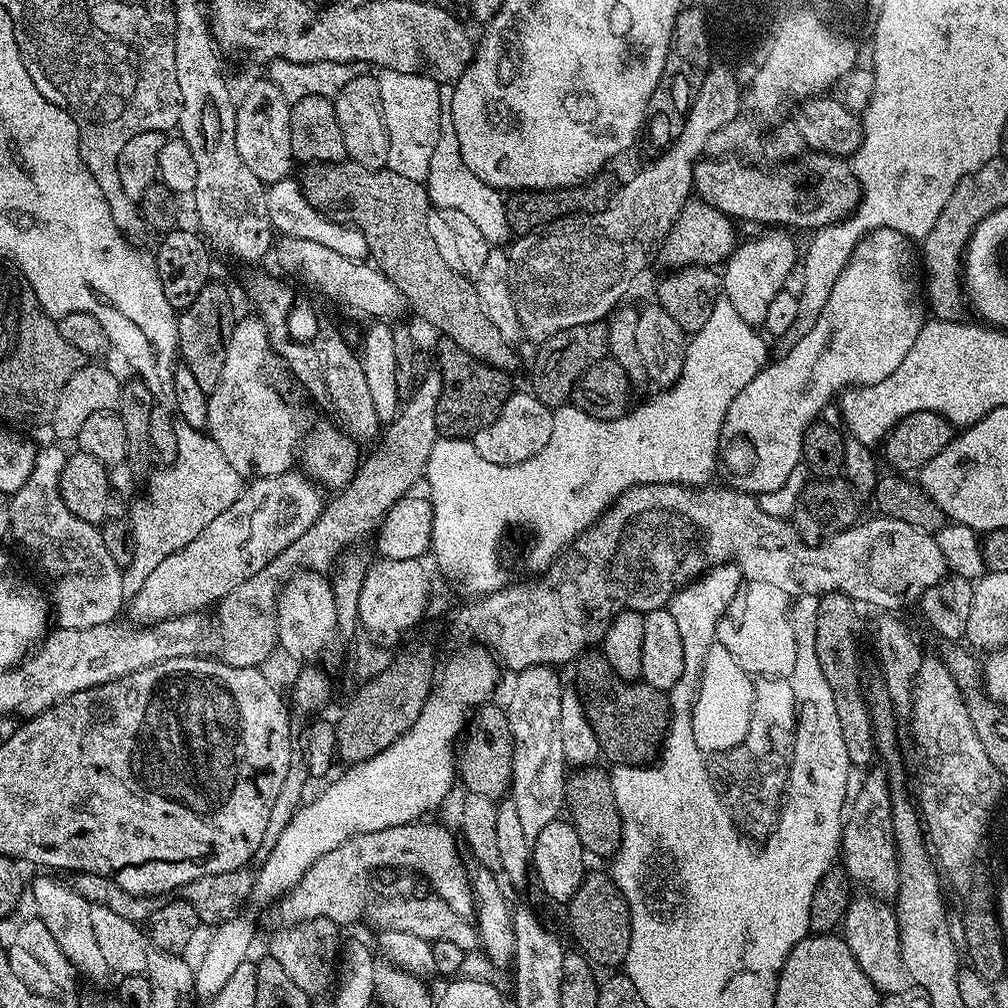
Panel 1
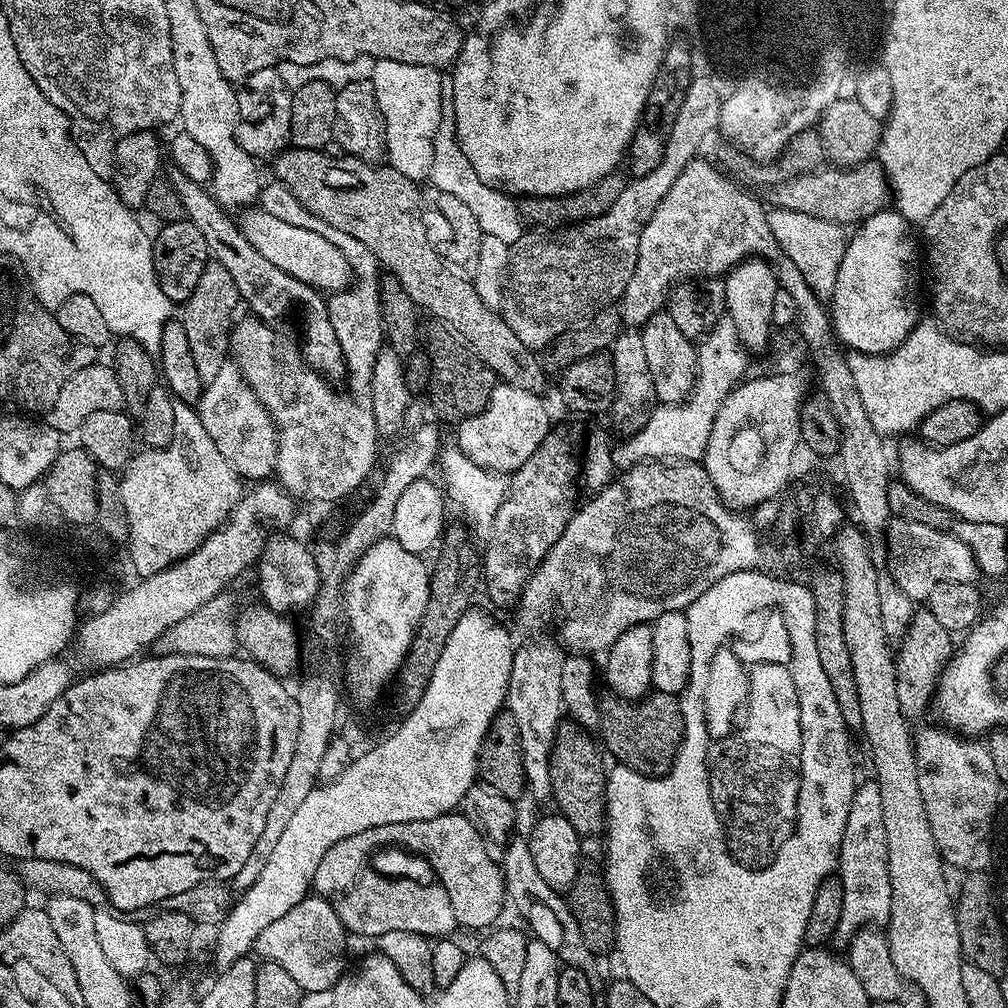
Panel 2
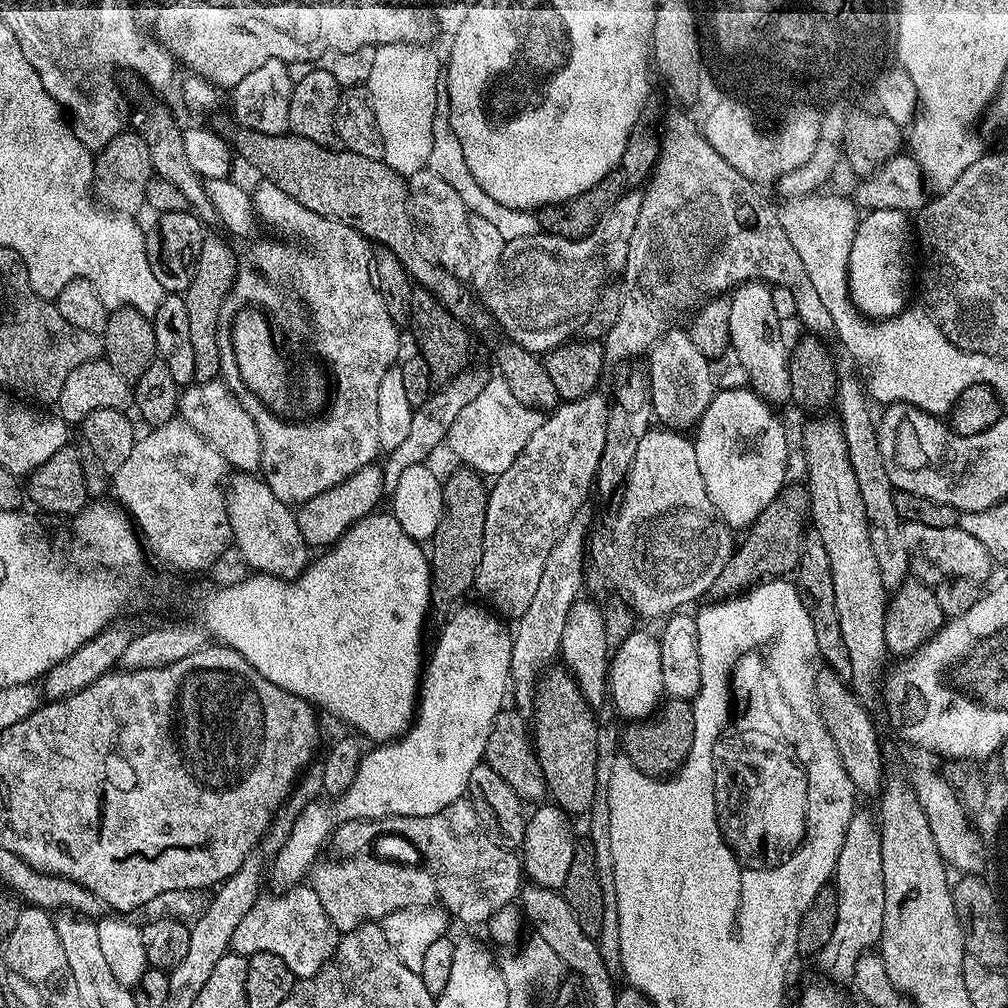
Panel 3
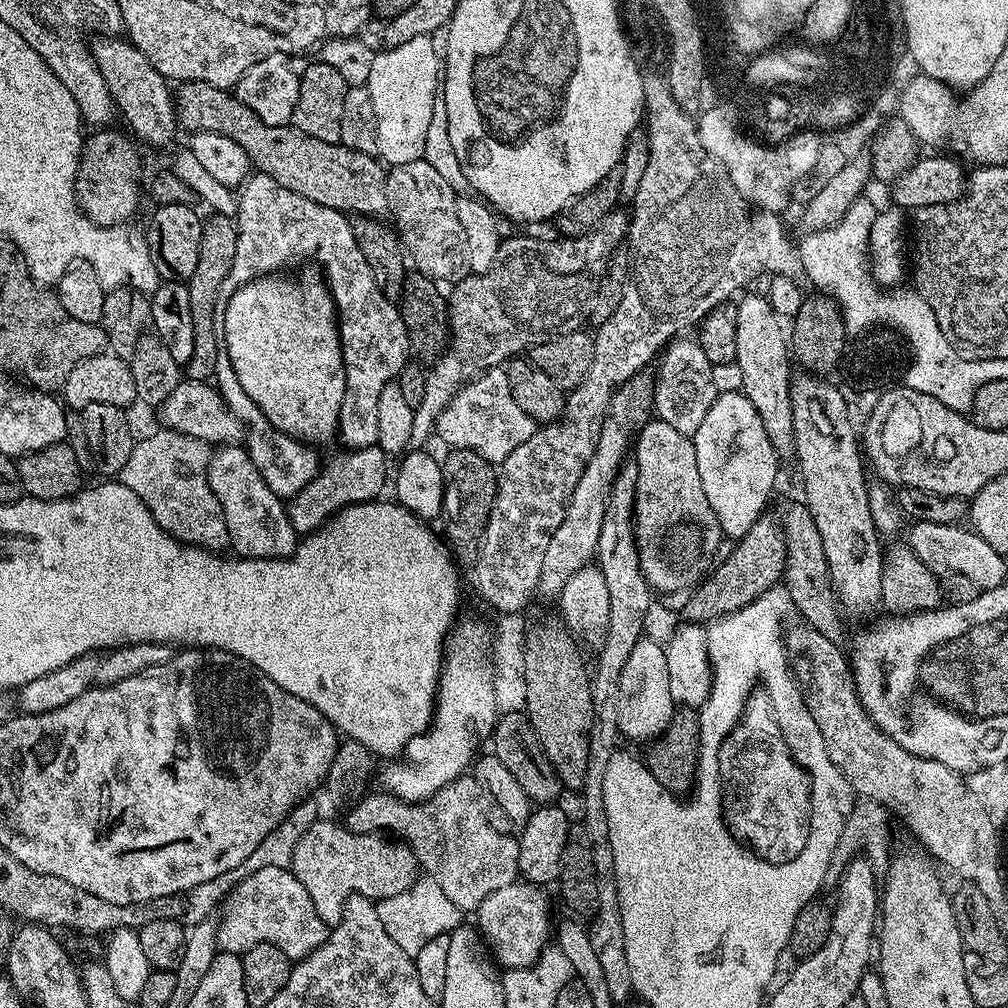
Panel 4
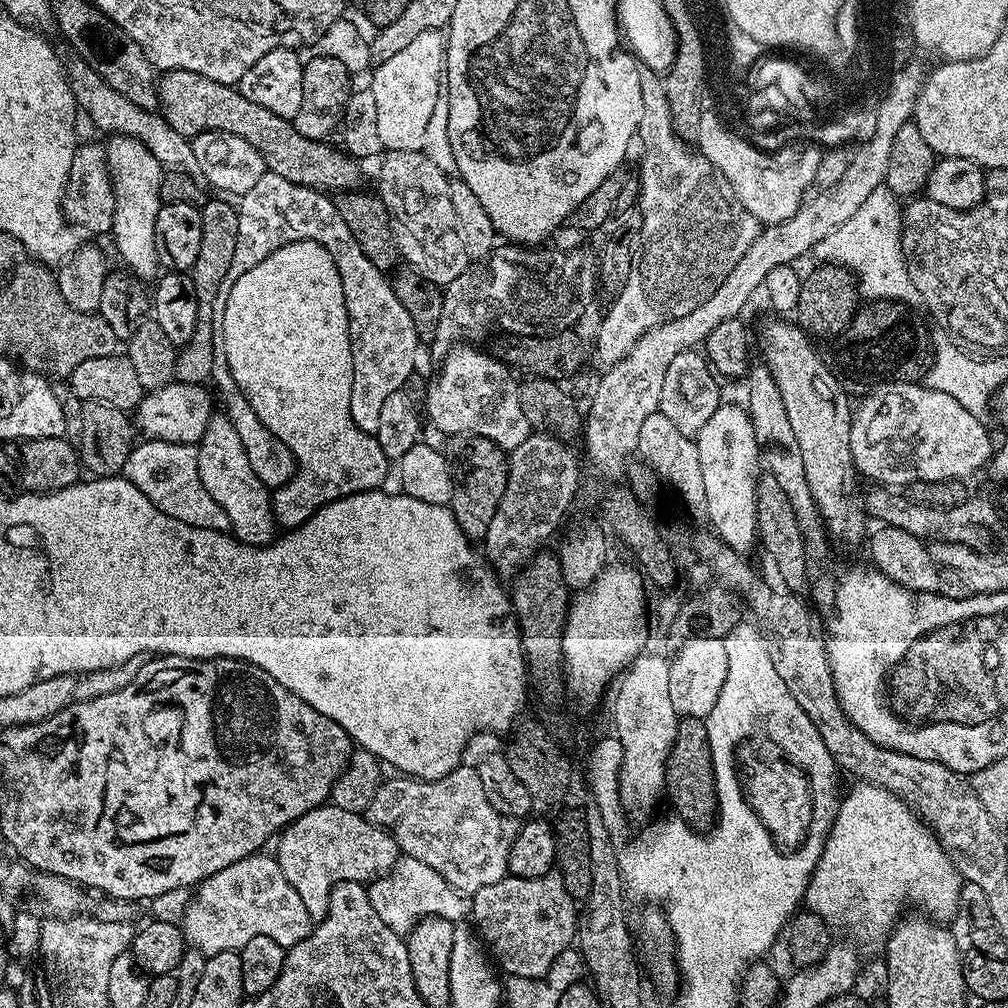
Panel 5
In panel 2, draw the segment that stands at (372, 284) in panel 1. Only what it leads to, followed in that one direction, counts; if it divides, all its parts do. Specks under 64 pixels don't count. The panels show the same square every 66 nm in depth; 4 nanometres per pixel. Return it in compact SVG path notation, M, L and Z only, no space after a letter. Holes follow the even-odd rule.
M259 206L249 207L241 216L244 217L239 217L238 223L246 241L278 269L294 274L304 283L314 284L324 292L345 291L351 285L354 276L352 267L348 265L342 250L338 250L334 242L322 238L322 234L302 226L290 226L290 222L274 218L274 214Z

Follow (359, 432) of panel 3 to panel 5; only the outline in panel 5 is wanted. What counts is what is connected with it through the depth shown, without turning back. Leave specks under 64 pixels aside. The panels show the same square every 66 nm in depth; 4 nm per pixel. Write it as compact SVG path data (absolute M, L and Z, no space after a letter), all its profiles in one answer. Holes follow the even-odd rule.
M267 170L254 182L247 192L248 212L256 216L256 240L264 240L260 248L270 255L282 245L299 240L313 240L326 250L330 250L330 258L334 258L334 266L338 266L338 274L342 278L342 290L348 298L348 325L350 326L350 342L352 343L352 365L354 366L354 386L350 390L350 414L354 422L363 432L375 434L378 430L378 413L386 403L390 394L401 391L407 376L417 371L416 347L422 344L414 330L414 322L410 322L410 314L406 314L406 306L398 302L398 294L394 294L389 277L377 270L374 262L362 254L362 246L354 242L354 234L350 234L350 226L342 222L342 214L338 214L333 197L317 192L314 188L298 186L294 182L286 182L286 178L278 178L278 174ZM214 336L214 370L211 383L216 384L215 395L218 400L220 395L220 400L224 403L223 415L230 418L234 430L238 430L238 438L242 438L242 446L246 449L246 458L250 458L250 467L254 469L254 474L262 478L262 482L269 490L278 489L295 474L296 459L282 441L274 438L274 434L270 434L266 426L262 426L258 414L254 414L254 406L250 406L246 394L242 394L242 390L234 382L234 374L230 374L230 362L226 362L226 356L220 356L223 349L224 336Z

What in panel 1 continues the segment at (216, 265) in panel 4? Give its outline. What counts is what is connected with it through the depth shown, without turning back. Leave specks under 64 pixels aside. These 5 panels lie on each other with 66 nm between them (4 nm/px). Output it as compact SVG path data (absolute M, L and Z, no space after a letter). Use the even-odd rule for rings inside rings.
M210 282L200 291L198 298L179 313L176 321L179 359L188 367L190 374L194 374L198 386L209 394L218 386L218 378L222 378L224 339L228 338L229 295L229 289Z

